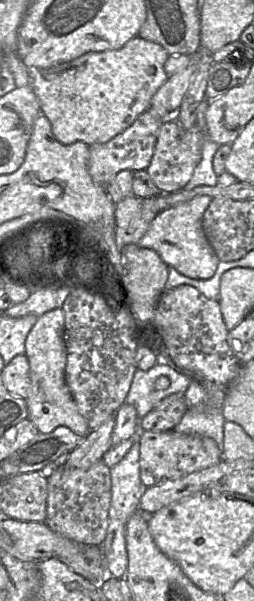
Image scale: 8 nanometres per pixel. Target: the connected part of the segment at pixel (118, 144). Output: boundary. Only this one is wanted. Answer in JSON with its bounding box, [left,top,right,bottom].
[88,107,167,189]

